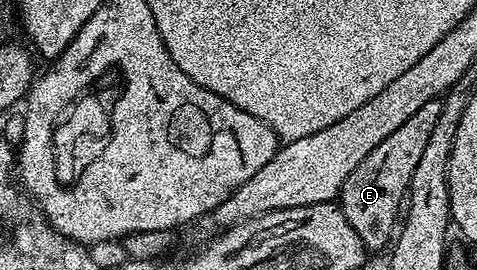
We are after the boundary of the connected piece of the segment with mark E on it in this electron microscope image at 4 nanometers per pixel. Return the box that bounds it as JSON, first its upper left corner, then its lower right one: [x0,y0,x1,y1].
[338,99,442,249]

